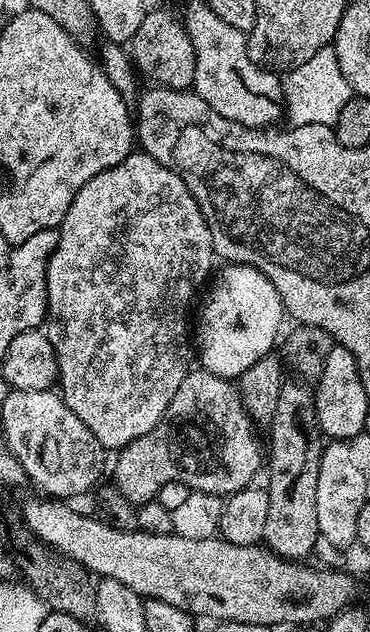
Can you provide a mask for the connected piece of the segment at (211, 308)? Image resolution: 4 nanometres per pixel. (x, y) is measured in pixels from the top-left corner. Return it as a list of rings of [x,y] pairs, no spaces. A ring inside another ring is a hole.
[[[228,263],[221,267],[220,276],[218,271],[207,288],[208,296],[200,307],[200,320],[197,323],[195,320],[194,347],[200,350],[199,366],[203,370],[235,380],[246,373],[254,361],[269,354],[275,343],[277,346],[280,322],[286,319],[286,312],[278,289],[270,285],[257,267],[249,263]]]

